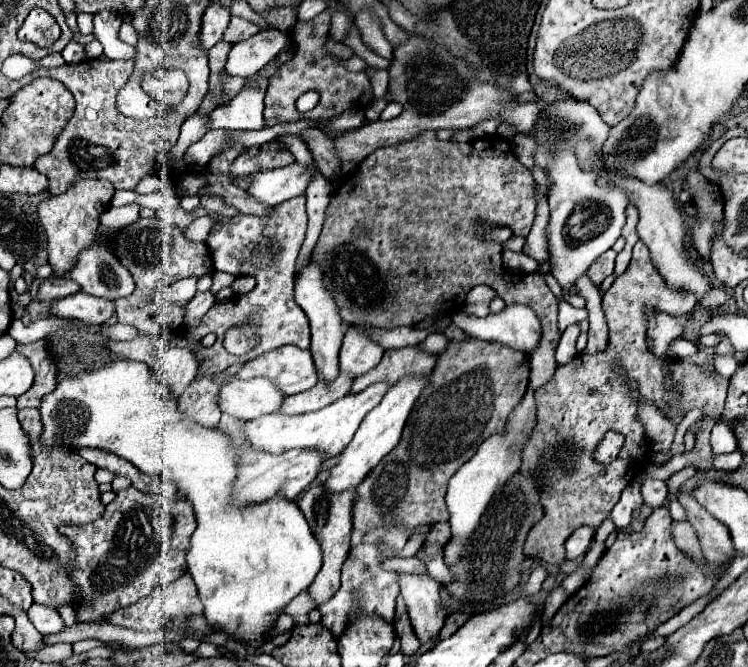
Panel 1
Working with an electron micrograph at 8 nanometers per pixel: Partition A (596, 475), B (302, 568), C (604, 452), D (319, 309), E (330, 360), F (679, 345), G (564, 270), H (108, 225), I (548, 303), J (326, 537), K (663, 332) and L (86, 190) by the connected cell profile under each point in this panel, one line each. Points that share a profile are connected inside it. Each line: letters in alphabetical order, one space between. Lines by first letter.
A
B
C
D E
F
G
H
I
J
K
L

